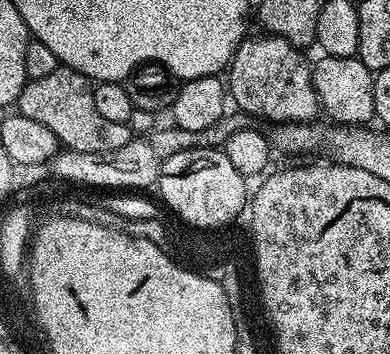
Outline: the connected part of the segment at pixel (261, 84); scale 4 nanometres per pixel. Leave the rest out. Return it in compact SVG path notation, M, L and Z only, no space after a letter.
M259 34L260 36L256 36L253 38L245 38L243 42L238 46L238 50L232 56L232 61L228 63L228 67L226 69L226 91L230 97L231 103L233 105L237 104L239 111L243 113L243 115L249 118L255 118L257 116L260 120L269 120L269 125L275 126L277 124L307 124L309 122L315 121L317 119L318 113L321 111L320 99L318 98L318 94L314 90L314 82L312 81L312 64L310 60L307 60L306 57L303 56L301 49L297 47L297 45L291 44L286 38L282 38L281 36L274 36L271 34Z

